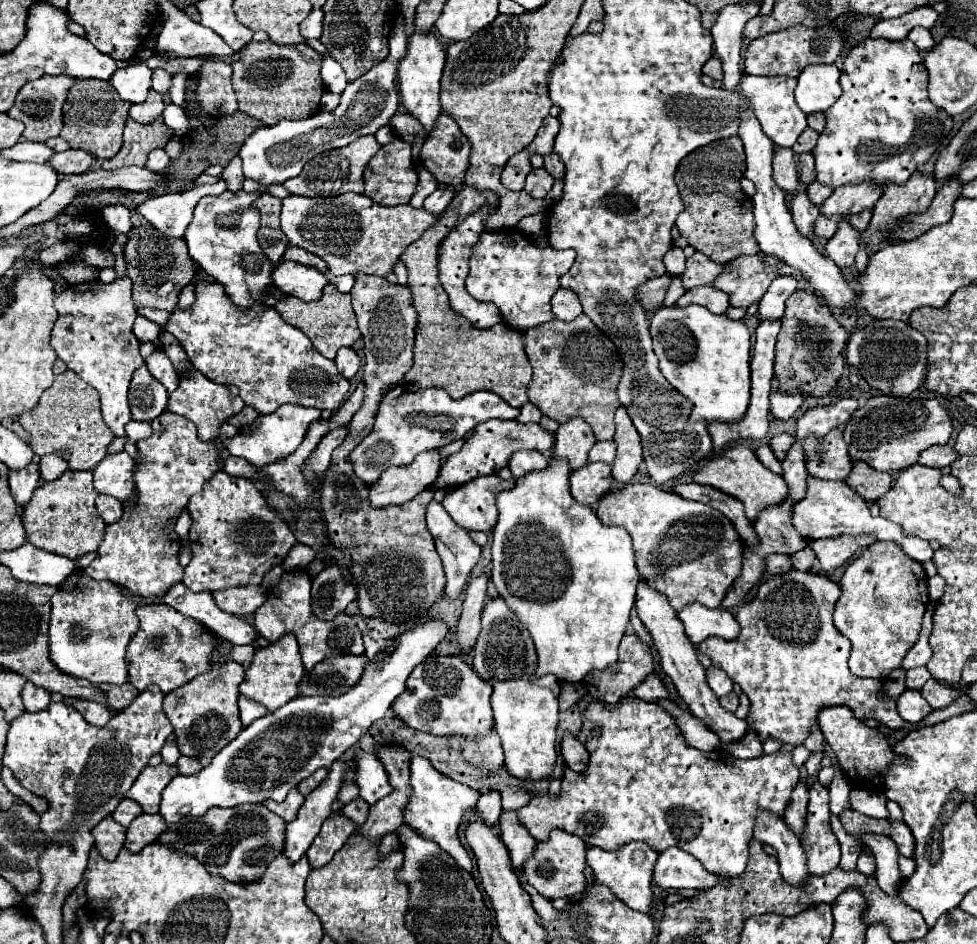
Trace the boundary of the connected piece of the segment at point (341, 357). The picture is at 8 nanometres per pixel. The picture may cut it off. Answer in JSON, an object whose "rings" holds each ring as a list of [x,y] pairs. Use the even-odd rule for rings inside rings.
{"rings":[[[342,347],[334,361],[336,361],[336,367],[338,367],[340,375],[346,377],[346,379],[352,379],[360,369],[360,359],[358,359],[358,355],[352,347]]]}

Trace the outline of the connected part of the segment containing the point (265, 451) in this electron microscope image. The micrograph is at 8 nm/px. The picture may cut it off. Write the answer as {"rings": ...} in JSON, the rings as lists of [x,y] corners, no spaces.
{"rings":[[[282,405],[270,415],[260,415],[252,425],[246,425],[238,431],[236,437],[224,441],[224,447],[234,455],[242,457],[248,463],[256,467],[266,467],[276,461],[282,461],[288,457],[292,451],[300,447],[304,441],[304,435],[308,431],[309,425],[321,417],[321,410],[314,407],[302,407],[302,405]]]}

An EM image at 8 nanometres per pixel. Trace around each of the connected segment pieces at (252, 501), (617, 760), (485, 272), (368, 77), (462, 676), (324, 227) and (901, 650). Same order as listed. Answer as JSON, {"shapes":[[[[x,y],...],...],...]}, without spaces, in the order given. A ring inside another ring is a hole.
{"shapes":[[[[218,471],[188,503],[192,515],[192,559],[182,583],[192,591],[220,591],[238,585],[260,585],[264,575],[282,563],[296,543],[288,525],[264,503],[258,489],[242,477]]],[[[624,699],[618,709],[610,711],[602,701],[592,701],[582,713],[582,721],[582,731],[588,737],[588,769],[564,777],[558,799],[550,801],[548,795],[534,797],[516,811],[520,823],[538,843],[544,843],[552,829],[564,829],[566,833],[576,833],[584,839],[588,847],[606,851],[616,851],[632,841],[642,841],[658,853],[668,847],[678,847],[694,855],[708,871],[738,877],[748,863],[748,843],[756,825],[756,813],[770,811],[772,815],[784,817],[790,795],[800,781],[800,773],[792,765],[790,753],[772,753],[736,761],[722,749],[706,753],[690,747],[676,719],[658,703]]],[[[514,229],[482,233],[480,241],[472,247],[466,289],[474,299],[494,303],[502,313],[502,321],[510,327],[528,331],[554,319],[550,299],[560,287],[560,277],[570,271],[574,257],[574,251],[540,249],[532,239]]],[[[404,17],[396,21],[390,35],[390,55],[376,63],[368,73],[348,83],[340,95],[340,105],[328,113],[316,113],[304,121],[280,121],[272,127],[258,129],[256,135],[250,135],[242,145],[238,155],[242,159],[243,173],[260,185],[266,183],[284,183],[290,177],[300,175],[302,167],[318,153],[344,147],[356,141],[362,135],[376,133],[380,127],[388,125],[390,117],[398,111],[398,89],[396,89],[396,71],[400,61],[406,55],[408,35],[404,29]]],[[[430,655],[424,663],[414,667],[406,681],[404,693],[394,701],[396,717],[400,717],[408,727],[428,731],[432,735],[460,735],[478,739],[492,731],[492,707],[490,707],[492,687],[458,655]]],[[[342,193],[328,199],[288,195],[282,199],[280,215],[280,227],[290,239],[290,245],[312,251],[324,259],[332,275],[366,273],[380,277],[386,277],[394,269],[404,247],[416,241],[434,221],[436,215],[424,209],[414,209],[410,205],[382,207],[358,193]]],[[[876,541],[866,547],[860,555],[852,557],[842,579],[840,579],[842,595],[834,609],[834,625],[836,629],[852,641],[850,653],[850,671],[854,675],[864,675],[872,679],[886,679],[892,669],[898,669],[906,651],[918,641],[918,633],[922,627],[922,615],[928,605],[928,589],[926,589],[926,573],[920,563],[908,559],[896,543]]]]}

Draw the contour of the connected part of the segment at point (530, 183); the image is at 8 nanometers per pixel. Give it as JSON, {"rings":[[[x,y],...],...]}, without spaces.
{"rings":[[[540,167],[540,169],[532,169],[526,177],[526,185],[524,185],[524,191],[530,195],[530,197],[536,197],[536,199],[542,199],[546,197],[546,193],[552,189],[552,183],[554,183],[554,177],[550,177],[550,173]]]}

